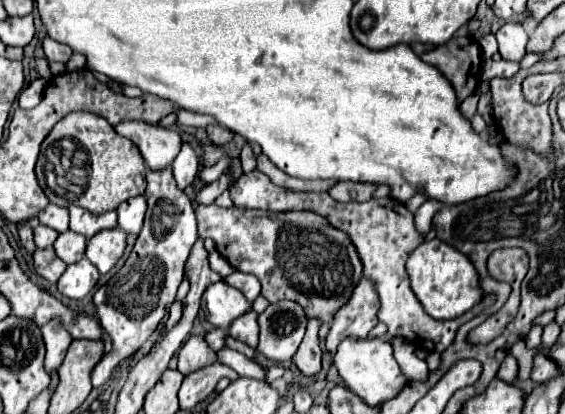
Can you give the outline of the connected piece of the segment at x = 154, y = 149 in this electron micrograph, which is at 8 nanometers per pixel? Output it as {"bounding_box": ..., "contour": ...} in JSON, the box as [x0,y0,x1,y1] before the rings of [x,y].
{"bounding_box":[114,120,182,170],"contour":[[[124,120],[114,126],[114,130],[136,142],[138,150],[142,152],[142,158],[148,168],[162,170],[172,164],[172,160],[178,156],[182,140],[176,130],[152,126],[140,120]]]}

